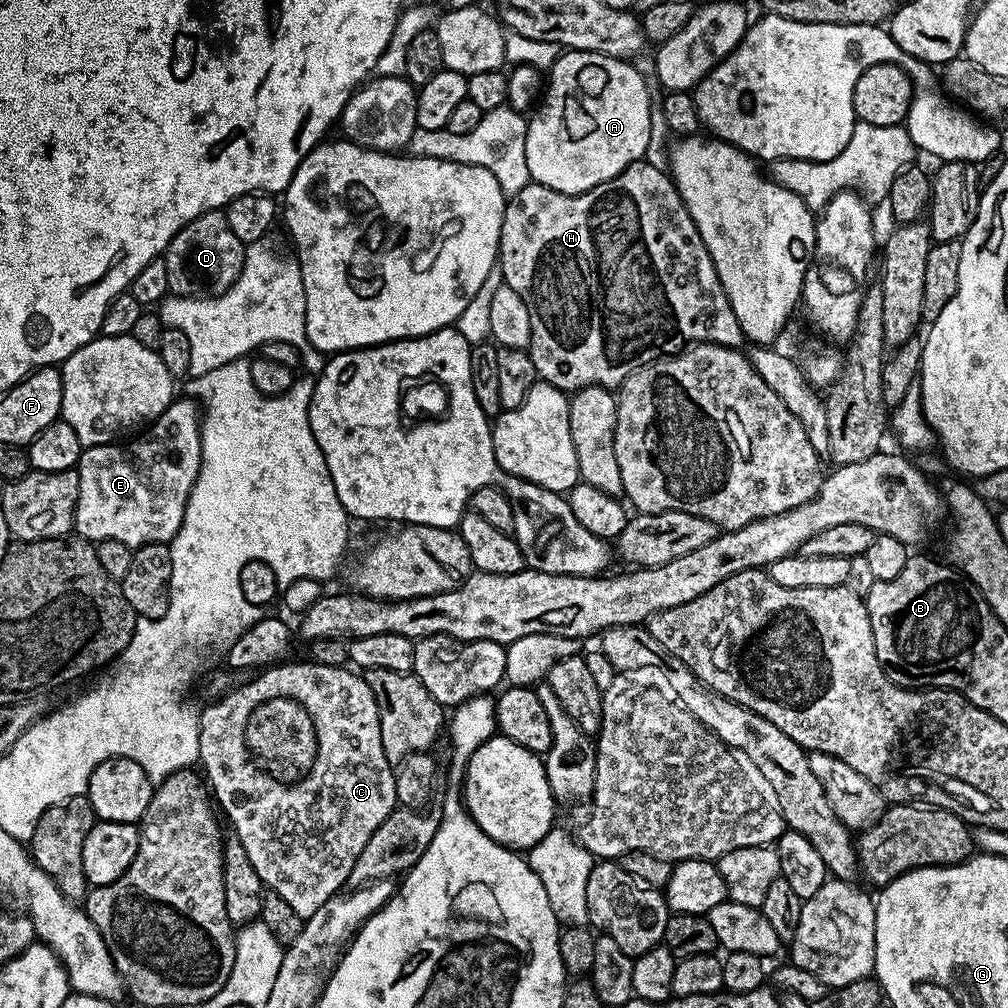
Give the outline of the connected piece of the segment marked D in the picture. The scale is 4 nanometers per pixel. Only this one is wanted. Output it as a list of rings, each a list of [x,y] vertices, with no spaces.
[[[223,211],[203,212],[201,216],[191,220],[185,228],[180,228],[162,253],[162,258],[166,262],[169,293],[173,296],[221,296],[236,281],[242,270],[245,247],[244,241],[237,238],[234,230],[230,230],[227,215]]]

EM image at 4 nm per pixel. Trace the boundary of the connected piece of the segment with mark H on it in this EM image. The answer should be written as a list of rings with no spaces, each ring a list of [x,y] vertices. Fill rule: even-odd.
[[[637,162],[626,166],[626,170],[622,170],[622,174],[618,174],[614,178],[610,178],[606,182],[602,182],[598,186],[594,186],[588,192],[579,192],[576,196],[571,196],[565,192],[556,192],[552,188],[547,188],[541,184],[531,182],[525,186],[524,189],[518,190],[516,196],[511,197],[505,203],[504,206],[504,217],[502,218],[502,230],[500,231],[500,251],[498,253],[498,271],[502,277],[503,283],[508,284],[514,290],[518,290],[518,294],[526,302],[526,306],[530,310],[530,334],[532,335],[532,342],[530,345],[530,351],[532,354],[532,361],[536,367],[537,377],[543,383],[552,384],[556,388],[560,389],[561,392],[565,394],[571,394],[579,390],[579,388],[585,388],[586,386],[602,386],[603,388],[611,388],[613,390],[619,389],[620,385],[624,383],[624,379],[631,374],[638,366],[643,364],[649,364],[651,360],[658,360],[661,356],[665,355],[666,349],[664,348],[668,344],[668,320],[673,324],[674,327],[680,331],[680,336],[684,342],[699,342],[702,344],[721,344],[723,348],[735,348],[739,349],[741,347],[740,343],[746,340],[742,326],[738,326],[738,318],[734,314],[734,310],[730,306],[730,302],[726,298],[724,293],[724,287],[722,282],[718,278],[716,273],[716,267],[714,262],[710,258],[710,254],[706,250],[706,246],[702,242],[702,234],[698,234],[698,226],[694,222],[694,218],[688,213],[688,207],[684,205],[683,198],[680,197],[680,192],[676,188],[675,183],[667,171],[664,172],[660,168],[655,168],[654,165],[648,164],[649,162]]]

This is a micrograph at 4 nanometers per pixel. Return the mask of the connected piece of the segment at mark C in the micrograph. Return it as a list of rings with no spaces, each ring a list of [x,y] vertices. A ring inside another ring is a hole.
[[[280,662],[275,666],[265,667],[259,674],[253,675],[256,677],[249,684],[244,684],[241,688],[233,687],[217,699],[220,700],[217,704],[212,704],[208,709],[200,712],[199,763],[204,764],[205,773],[203,772],[203,775],[210,785],[211,795],[219,811],[221,813],[224,811],[228,815],[228,820],[232,823],[231,831],[242,842],[246,855],[250,857],[250,866],[258,870],[258,878],[264,884],[265,889],[286,898],[294,914],[307,918],[347,885],[350,870],[354,870],[354,862],[358,862],[358,854],[362,854],[366,842],[370,842],[370,834],[374,834],[374,830],[382,826],[384,819],[392,813],[392,809],[397,807],[398,803],[395,794],[394,768],[389,764],[382,750],[378,706],[374,702],[374,694],[363,675],[355,671],[348,672],[347,667],[335,668],[311,662],[288,663]]]

